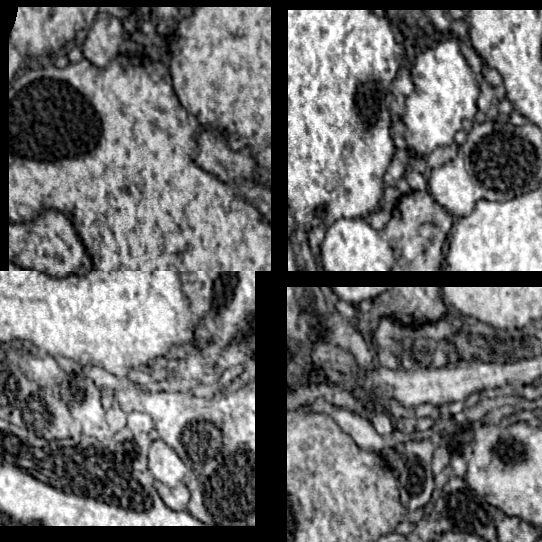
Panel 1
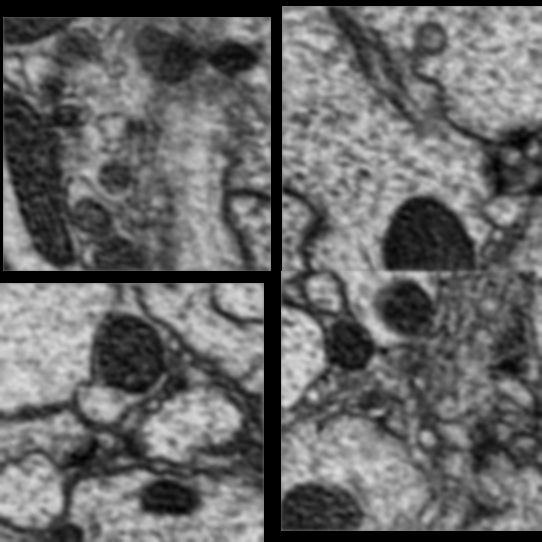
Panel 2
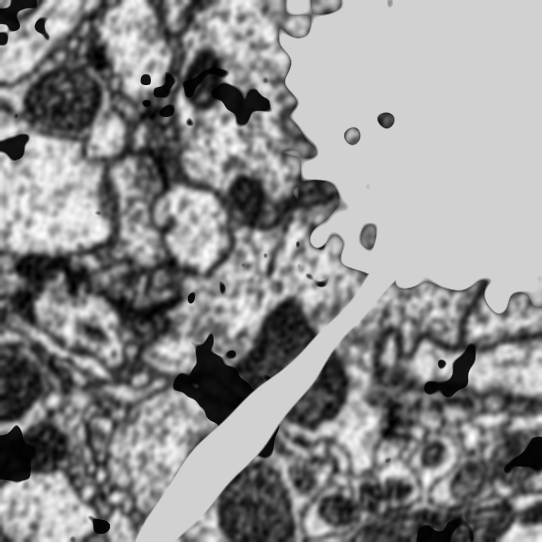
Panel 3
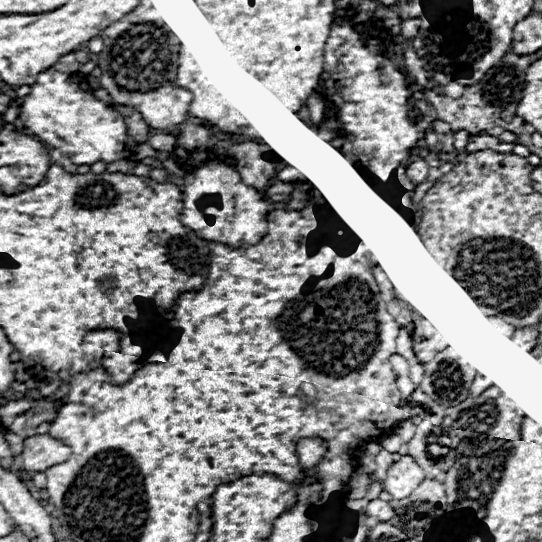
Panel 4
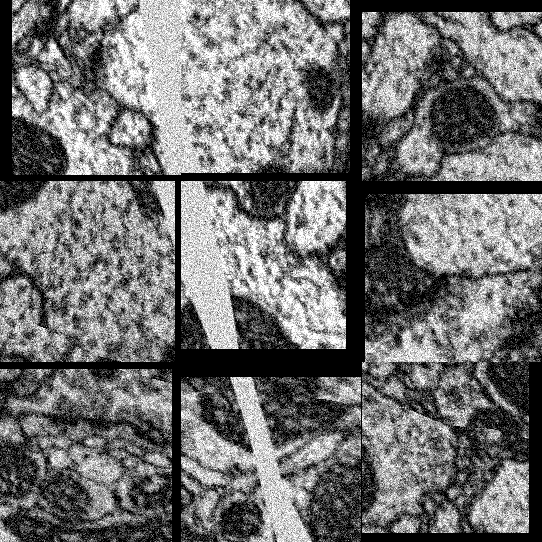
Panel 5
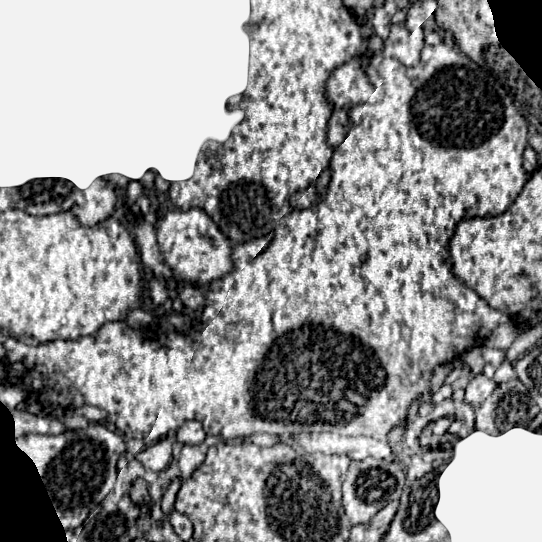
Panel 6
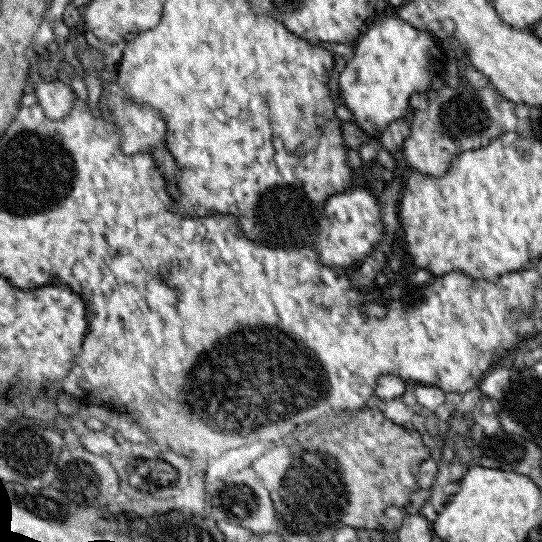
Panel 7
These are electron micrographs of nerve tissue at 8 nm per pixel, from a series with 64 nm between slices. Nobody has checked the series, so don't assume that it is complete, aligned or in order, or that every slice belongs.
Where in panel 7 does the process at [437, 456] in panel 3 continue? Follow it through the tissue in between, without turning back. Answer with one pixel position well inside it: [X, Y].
[98, 442]

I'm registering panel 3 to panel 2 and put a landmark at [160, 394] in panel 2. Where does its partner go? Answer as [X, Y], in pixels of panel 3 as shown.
[106, 72]

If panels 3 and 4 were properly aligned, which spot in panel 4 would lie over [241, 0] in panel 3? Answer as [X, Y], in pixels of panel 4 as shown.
[9, 211]

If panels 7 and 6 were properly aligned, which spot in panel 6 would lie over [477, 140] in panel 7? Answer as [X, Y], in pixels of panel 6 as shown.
[39, 207]

